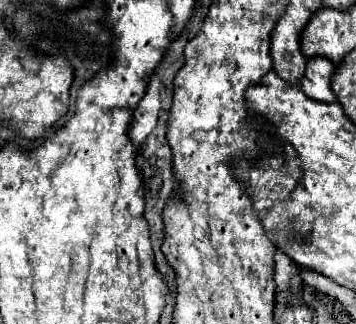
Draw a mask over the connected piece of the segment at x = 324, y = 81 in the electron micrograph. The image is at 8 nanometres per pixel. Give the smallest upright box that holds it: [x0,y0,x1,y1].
[301,57,337,103]

